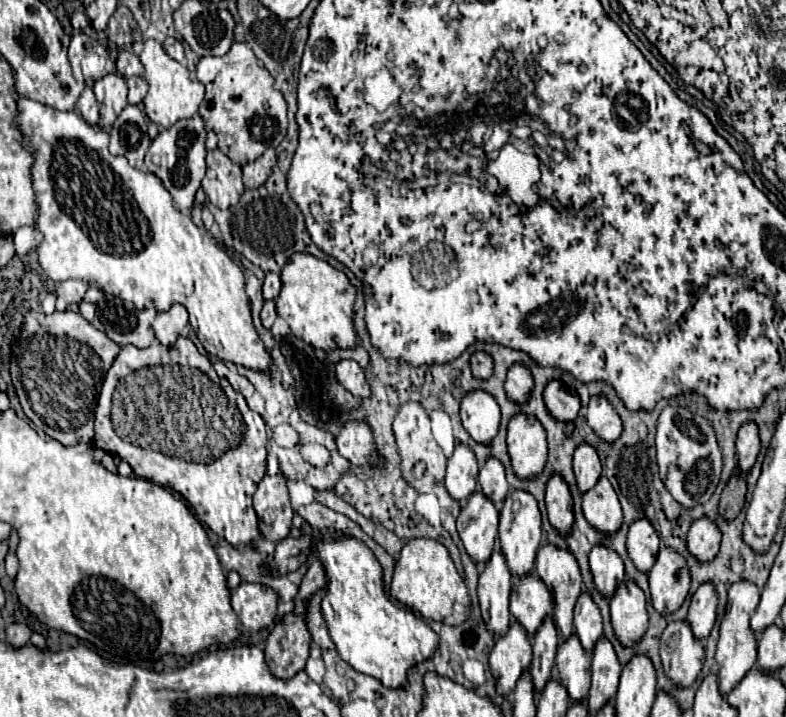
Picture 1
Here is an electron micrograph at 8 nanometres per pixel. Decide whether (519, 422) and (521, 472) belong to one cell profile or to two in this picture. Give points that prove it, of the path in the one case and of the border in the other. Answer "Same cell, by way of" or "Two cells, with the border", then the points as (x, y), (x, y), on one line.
Same cell, by way of (519, 447)

